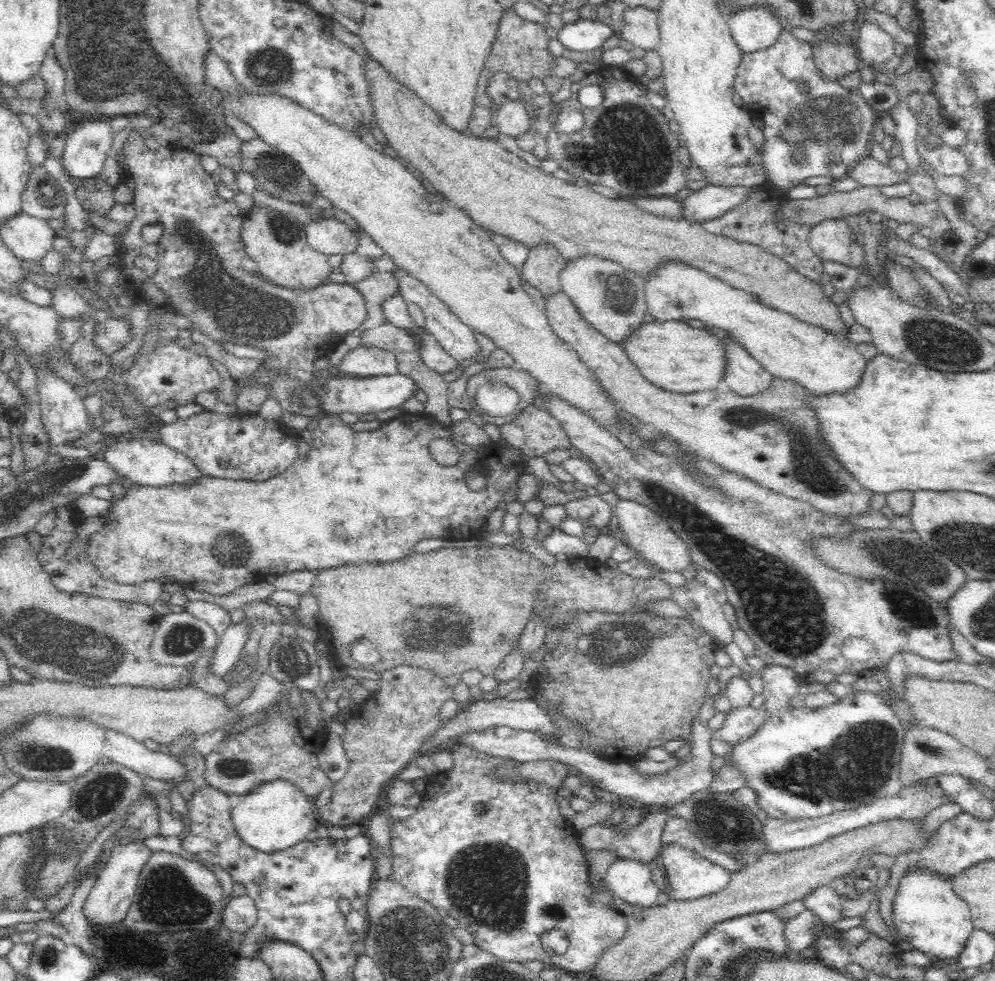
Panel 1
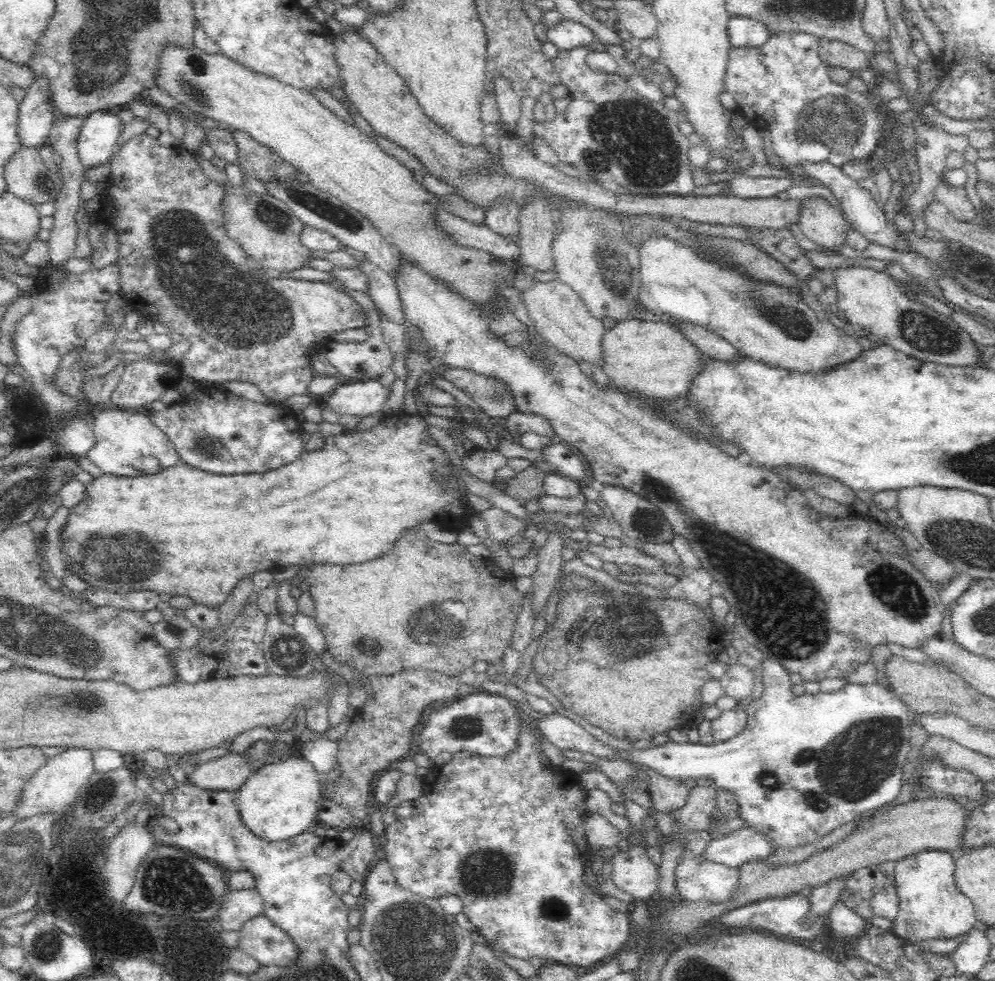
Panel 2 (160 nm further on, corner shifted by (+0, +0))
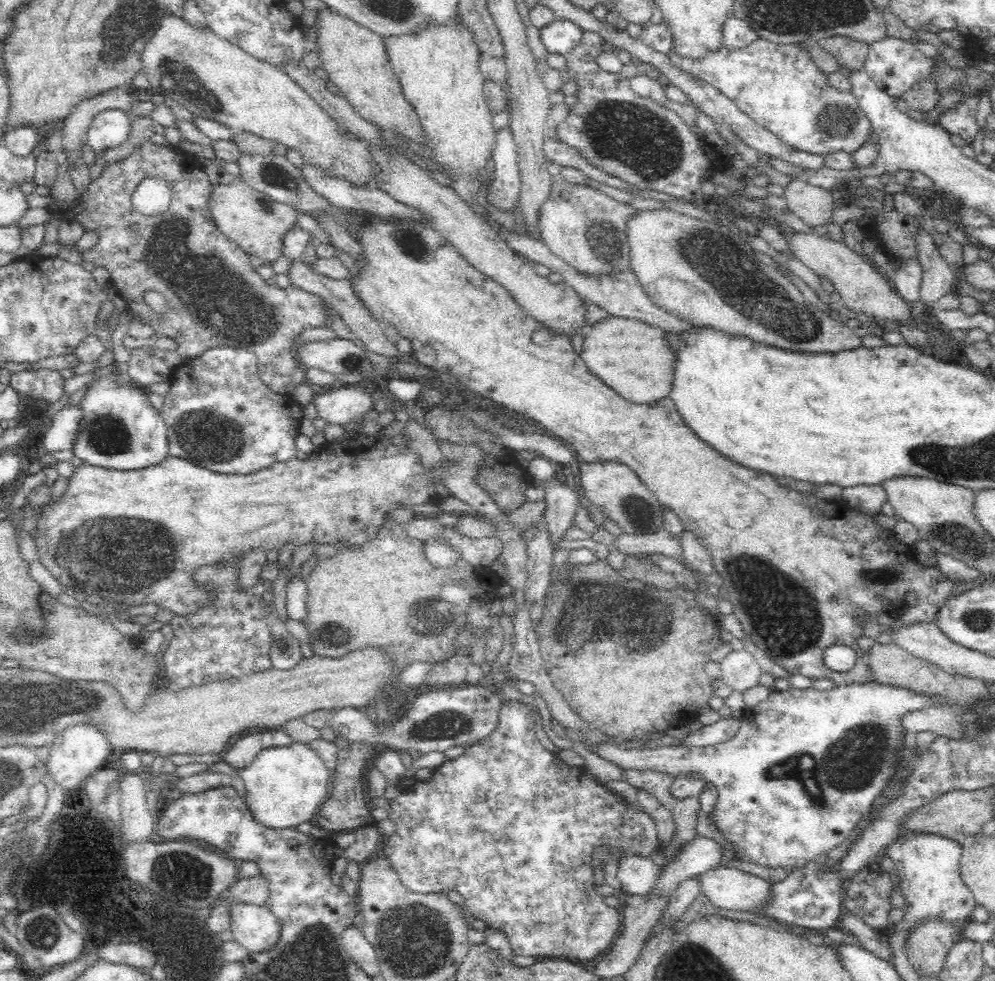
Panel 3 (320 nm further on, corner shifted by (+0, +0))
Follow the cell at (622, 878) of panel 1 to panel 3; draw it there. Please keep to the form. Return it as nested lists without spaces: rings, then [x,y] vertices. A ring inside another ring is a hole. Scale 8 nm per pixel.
[[[638,854],[620,856],[617,878],[621,882],[621,891],[628,895],[647,895],[656,886],[661,867],[649,857]]]

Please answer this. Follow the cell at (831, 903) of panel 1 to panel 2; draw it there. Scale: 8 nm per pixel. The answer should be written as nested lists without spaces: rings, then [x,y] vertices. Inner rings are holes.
[[[839,898],[826,916],[826,927],[840,937],[855,938],[866,927],[866,922],[851,908],[848,908]]]

